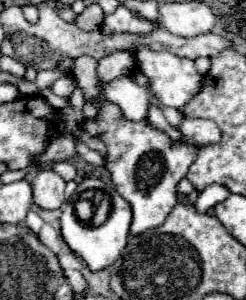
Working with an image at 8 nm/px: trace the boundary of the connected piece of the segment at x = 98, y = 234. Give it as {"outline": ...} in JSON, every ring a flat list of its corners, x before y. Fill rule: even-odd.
{"outline":[[112,190,112,208,110,208,110,216,102,226,92,226,90,222,78,222,76,218,76,210,72,202,64,202,62,206,62,216,60,216,60,228,62,228,62,238,68,244,68,248,80,256,86,266,92,272,104,270,110,264,114,264,114,260,122,254,122,250,126,248,128,242,128,230,130,230,130,222,132,222,132,208,130,204]]}

